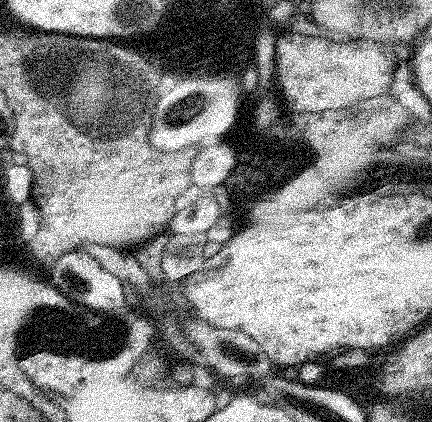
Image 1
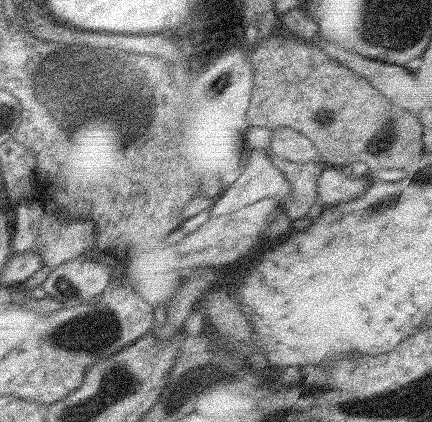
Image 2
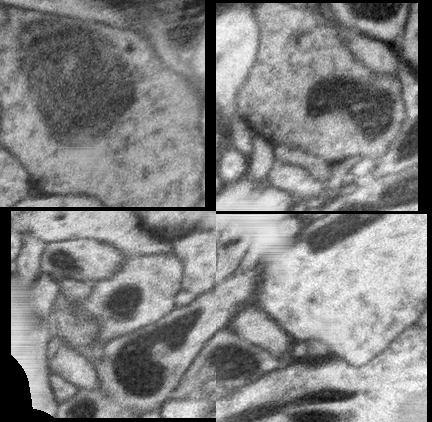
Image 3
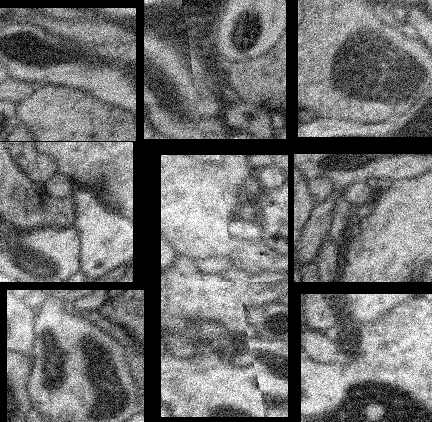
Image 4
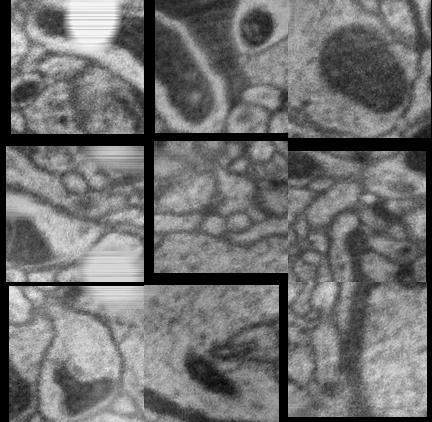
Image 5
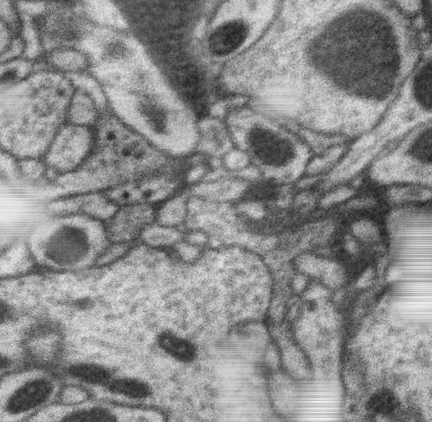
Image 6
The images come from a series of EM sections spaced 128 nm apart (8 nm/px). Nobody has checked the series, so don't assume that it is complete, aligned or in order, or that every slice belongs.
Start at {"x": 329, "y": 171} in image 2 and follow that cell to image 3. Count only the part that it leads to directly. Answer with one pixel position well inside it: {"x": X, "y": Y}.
{"x": 294, "y": 179}

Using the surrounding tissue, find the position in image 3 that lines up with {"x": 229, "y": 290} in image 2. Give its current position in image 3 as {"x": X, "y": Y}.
{"x": 235, "y": 278}

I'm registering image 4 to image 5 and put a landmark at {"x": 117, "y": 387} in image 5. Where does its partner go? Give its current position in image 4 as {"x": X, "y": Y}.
{"x": 117, "y": 408}

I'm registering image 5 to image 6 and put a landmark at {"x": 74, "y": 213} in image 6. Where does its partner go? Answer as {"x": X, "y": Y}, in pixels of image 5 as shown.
{"x": 114, "y": 228}

